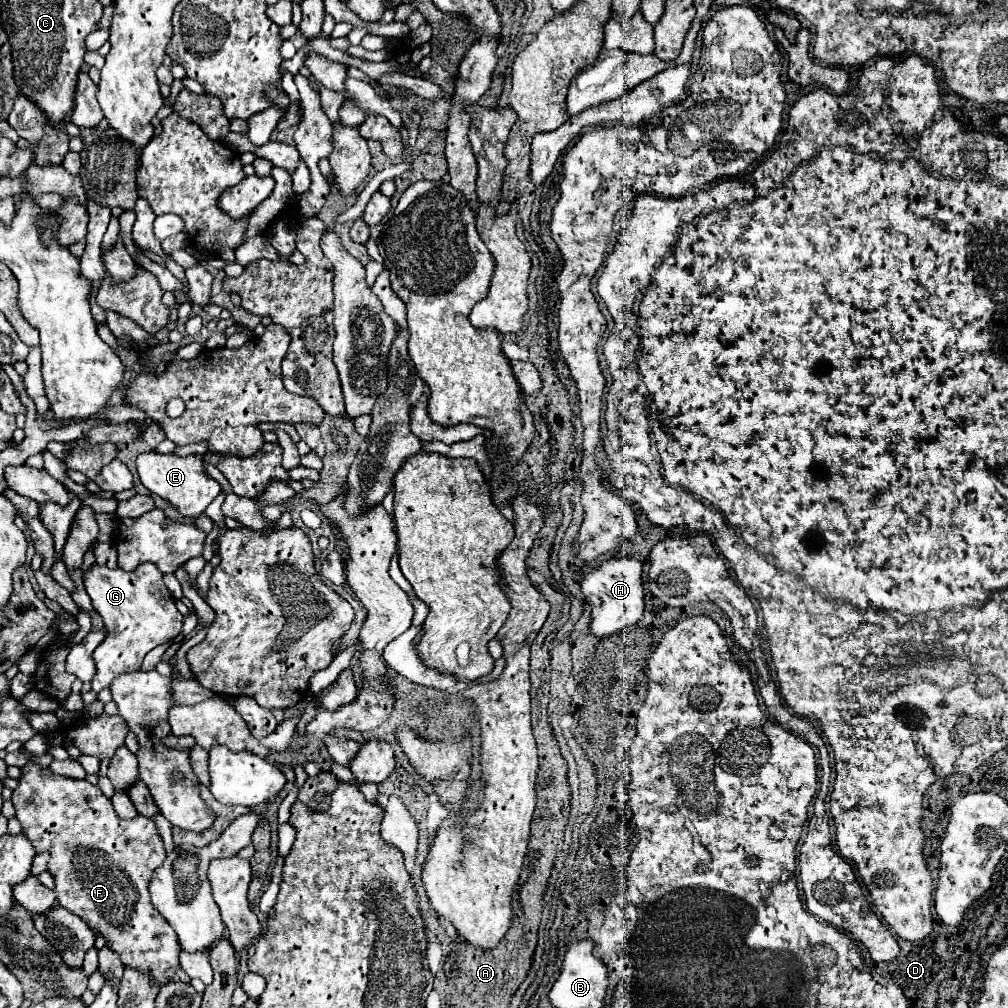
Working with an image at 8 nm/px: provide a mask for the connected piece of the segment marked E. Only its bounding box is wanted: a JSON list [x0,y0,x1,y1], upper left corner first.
[136,451,222,517]

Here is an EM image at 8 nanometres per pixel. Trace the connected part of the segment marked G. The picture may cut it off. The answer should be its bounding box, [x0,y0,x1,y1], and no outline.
[84,563,184,693]

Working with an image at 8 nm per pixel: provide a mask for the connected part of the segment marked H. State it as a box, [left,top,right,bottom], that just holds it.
[580,557,644,637]

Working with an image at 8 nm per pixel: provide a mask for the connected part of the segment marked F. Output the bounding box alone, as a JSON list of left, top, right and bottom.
[12,761,180,987]

